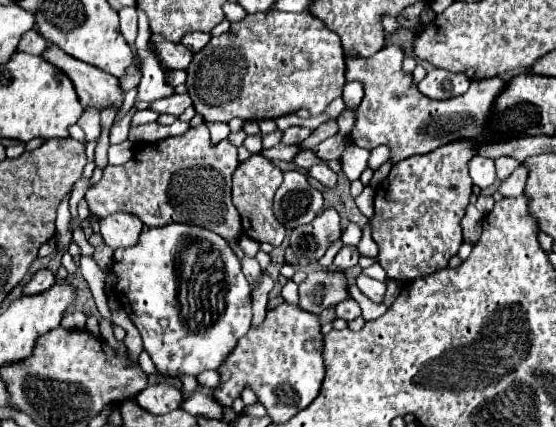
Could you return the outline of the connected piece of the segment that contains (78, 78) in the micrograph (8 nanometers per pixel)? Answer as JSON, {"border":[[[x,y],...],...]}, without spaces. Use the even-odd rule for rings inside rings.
{"border":[[[53,45],[43,53],[43,57],[49,59],[49,63],[61,67],[69,75],[69,79],[73,79],[75,91],[85,109],[87,107],[93,107],[97,111],[121,109],[123,91],[119,87],[119,79],[113,79],[113,75],[107,75],[101,69],[89,67],[87,63],[73,59],[71,55],[65,55],[65,51]]]}

